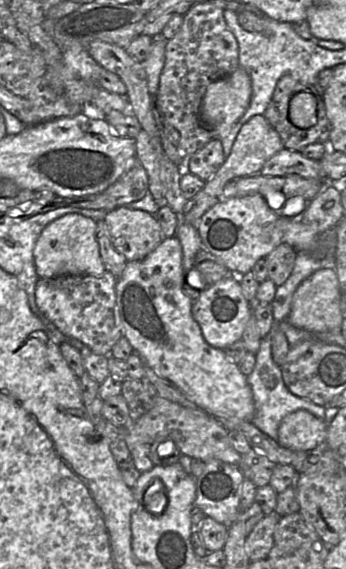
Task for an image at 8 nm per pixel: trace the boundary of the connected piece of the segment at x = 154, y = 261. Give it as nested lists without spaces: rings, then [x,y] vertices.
[[[176,236],[164,238],[143,260],[127,261],[123,273],[117,277],[116,301],[123,336],[142,359],[163,378],[170,381],[190,401],[217,419],[237,418],[251,422],[255,405],[251,386],[239,365],[223,349],[210,346],[192,314],[194,300],[184,291],[183,251]]]

